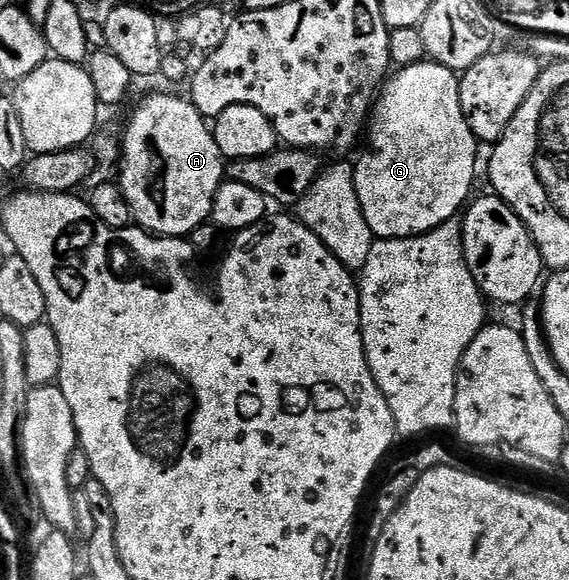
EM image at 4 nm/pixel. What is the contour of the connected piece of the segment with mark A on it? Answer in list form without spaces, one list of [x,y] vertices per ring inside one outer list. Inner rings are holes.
[[[149,95],[134,109],[133,116],[127,119],[127,122],[124,124],[124,146],[121,149],[120,169],[121,179],[119,178],[119,186],[127,197],[127,203],[133,214],[136,226],[144,227],[146,231],[156,233],[162,237],[168,237],[168,235],[188,237],[200,223],[206,222],[212,216],[215,193],[221,188],[221,184],[227,175],[227,160],[221,154],[219,145],[215,141],[212,126],[207,122],[205,116],[199,113],[199,109],[192,101],[188,98],[180,99],[177,95]]]

